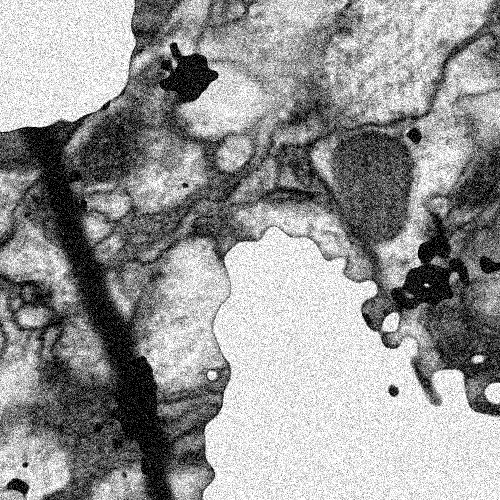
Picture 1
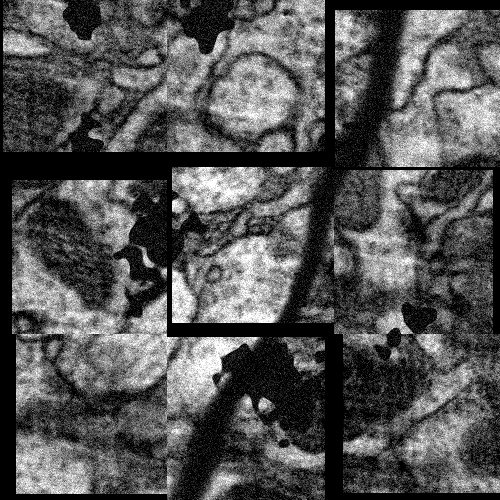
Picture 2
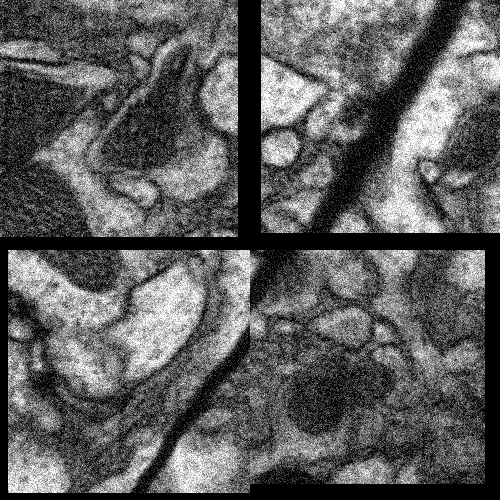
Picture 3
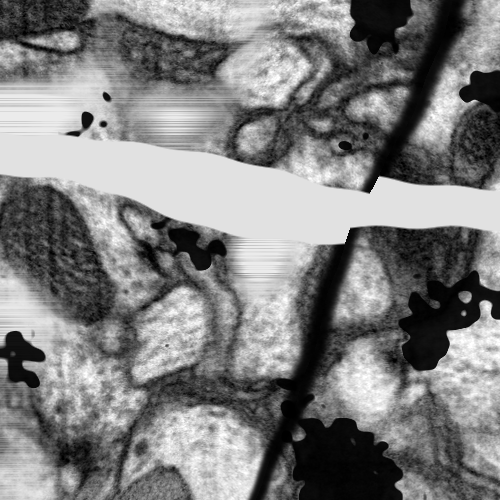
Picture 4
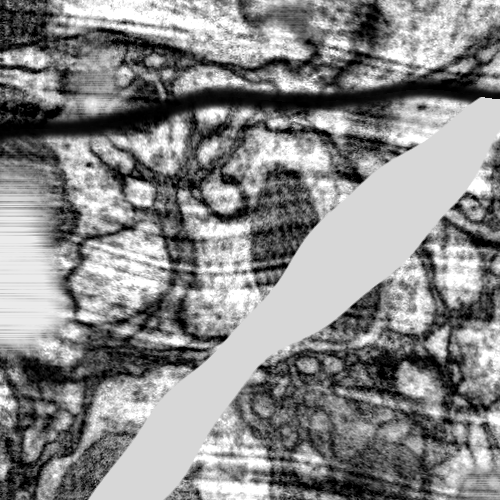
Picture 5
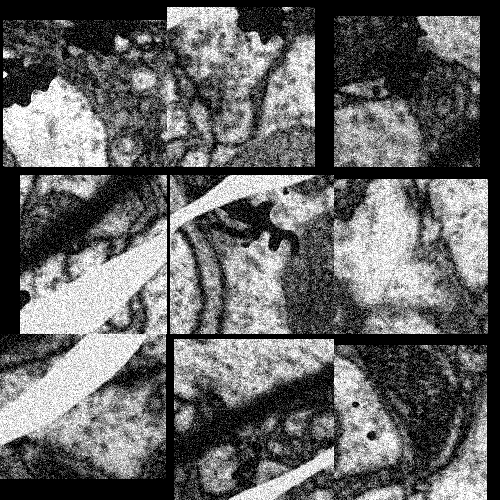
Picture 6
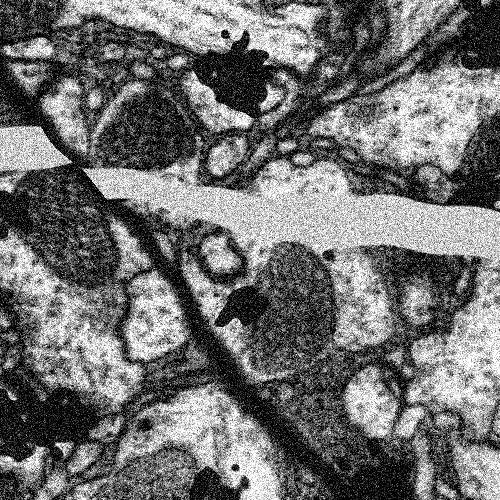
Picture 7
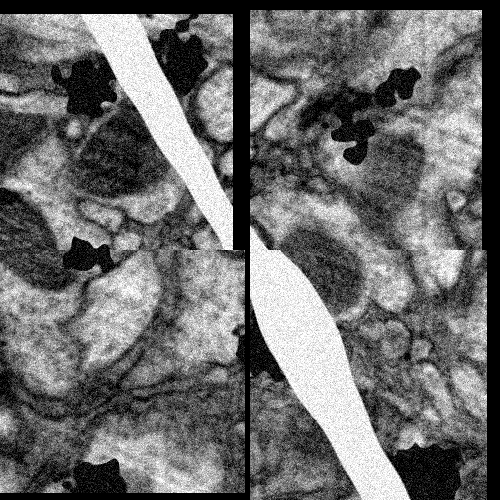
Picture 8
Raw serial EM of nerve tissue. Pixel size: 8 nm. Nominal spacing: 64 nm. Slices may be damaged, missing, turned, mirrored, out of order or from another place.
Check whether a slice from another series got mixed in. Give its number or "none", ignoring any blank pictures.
none

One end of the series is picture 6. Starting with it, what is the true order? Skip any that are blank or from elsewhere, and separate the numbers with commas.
6, 4, 7, 5, 8, 3, 1, 2

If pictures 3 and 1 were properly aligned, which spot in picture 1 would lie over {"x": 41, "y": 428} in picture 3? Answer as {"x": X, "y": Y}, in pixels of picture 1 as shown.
{"x": 43, "y": 422}

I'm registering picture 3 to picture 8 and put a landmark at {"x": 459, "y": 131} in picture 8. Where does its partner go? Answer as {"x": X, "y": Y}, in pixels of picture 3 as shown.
{"x": 429, "y": 99}

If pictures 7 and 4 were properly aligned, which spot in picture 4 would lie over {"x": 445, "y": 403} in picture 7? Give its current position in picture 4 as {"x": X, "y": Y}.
{"x": 443, "y": 383}

